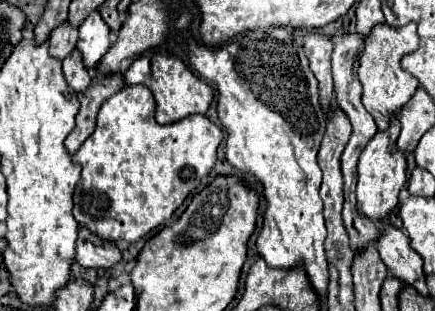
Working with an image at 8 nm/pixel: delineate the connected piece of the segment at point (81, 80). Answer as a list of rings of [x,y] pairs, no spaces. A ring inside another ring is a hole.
[[[72,51],[72,53],[62,61],[62,67],[64,67],[64,77],[66,77],[68,85],[70,85],[76,93],[84,91],[84,89],[92,83],[92,77],[90,77],[88,69],[84,67],[82,55],[78,55],[78,51]]]

